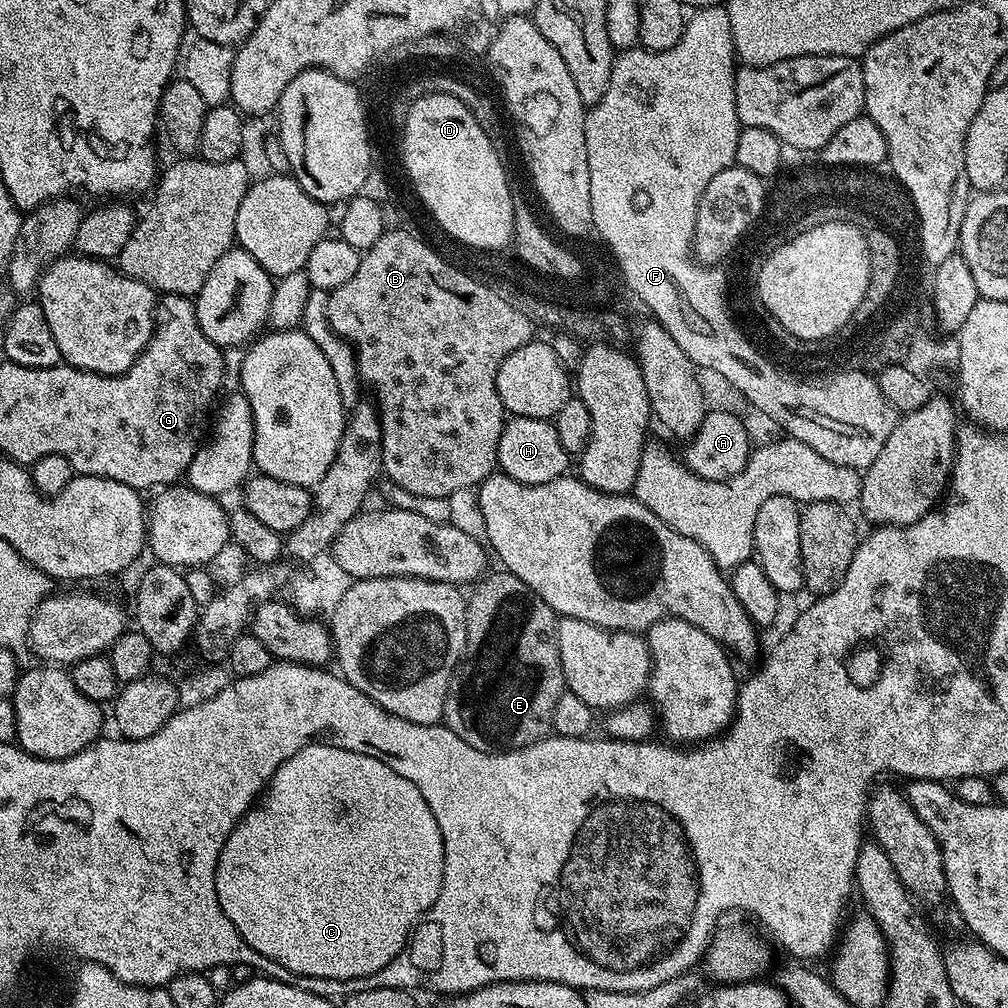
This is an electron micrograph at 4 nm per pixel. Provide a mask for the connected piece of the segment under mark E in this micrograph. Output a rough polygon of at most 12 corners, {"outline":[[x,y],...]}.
{"outline":[[507,570],[466,600],[443,723],[483,752],[552,732],[556,612]]}

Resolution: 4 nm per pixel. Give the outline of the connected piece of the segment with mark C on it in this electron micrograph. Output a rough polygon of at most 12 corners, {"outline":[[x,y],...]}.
{"outline":[[286,758],[218,854],[226,918],[299,976],[398,958],[442,830],[386,762]]}

